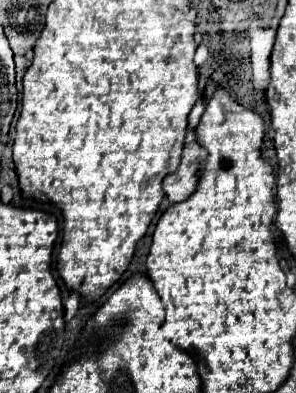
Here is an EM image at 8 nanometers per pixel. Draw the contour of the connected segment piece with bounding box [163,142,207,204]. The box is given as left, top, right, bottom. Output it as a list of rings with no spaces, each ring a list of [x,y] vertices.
[[[191,142],[183,146],[179,168],[163,180],[163,190],[171,204],[179,204],[187,200],[201,180],[203,162],[207,160],[207,150],[199,142]]]

